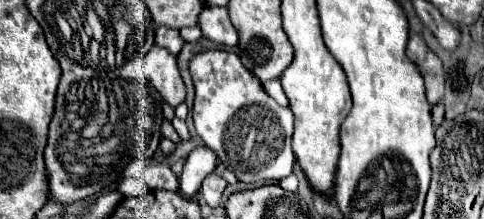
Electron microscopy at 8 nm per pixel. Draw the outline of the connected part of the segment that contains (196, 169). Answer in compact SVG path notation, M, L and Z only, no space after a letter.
M207 147L193 149L179 177L179 191L187 197L193 197L199 191L203 179L215 169L215 165L217 165L217 155L211 149Z

